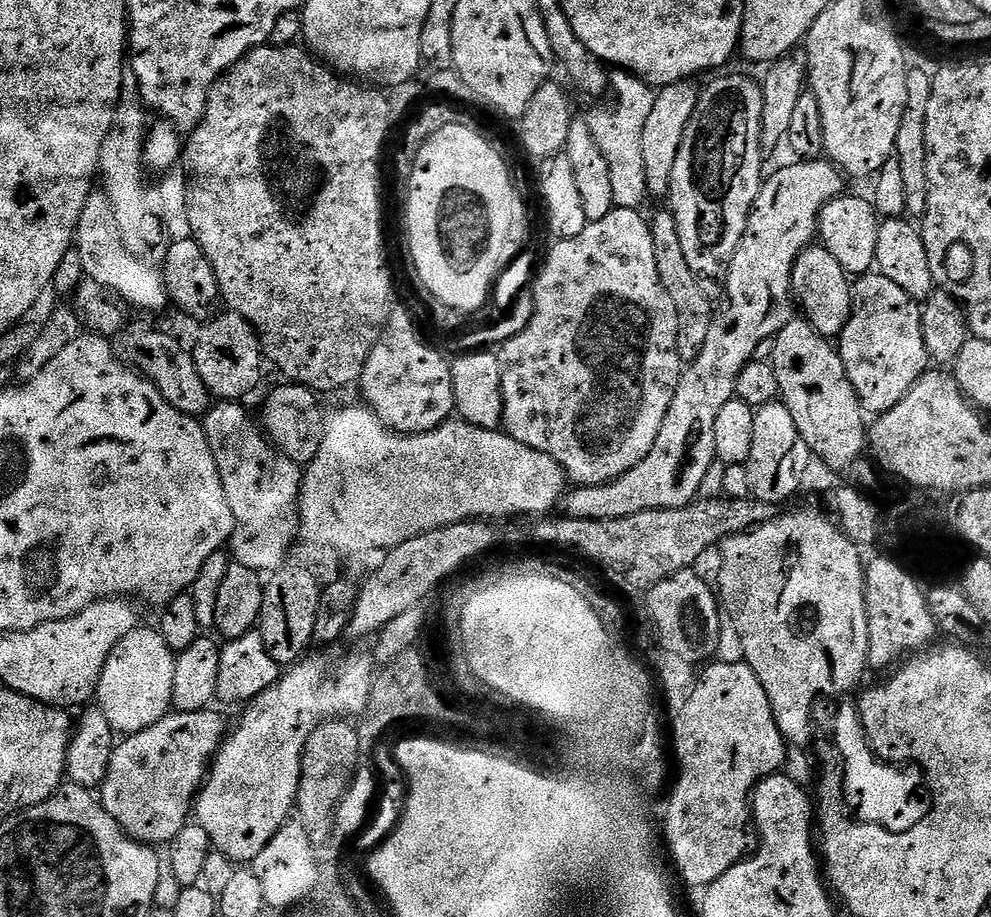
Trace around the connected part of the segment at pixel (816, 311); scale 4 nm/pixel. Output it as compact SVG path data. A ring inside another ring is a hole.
M822 246L805 248L796 259L796 266L792 271L792 283L798 293L803 315L808 323L814 326L814 330L829 338L839 337L852 316L854 284L849 273L845 272L838 262L838 258L834 258L834 254L830 254Z

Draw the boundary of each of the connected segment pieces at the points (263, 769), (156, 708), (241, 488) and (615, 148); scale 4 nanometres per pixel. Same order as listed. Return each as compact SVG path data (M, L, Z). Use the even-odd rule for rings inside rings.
M371 651L368 652L350 653L333 672L332 664L326 657L309 655L291 665L277 684L270 686L270 690L263 692L243 709L245 712L240 725L237 728L235 725L220 745L208 779L200 789L194 805L195 823L202 825L206 834L210 834L215 851L226 854L234 862L255 862L258 854L266 850L270 838L278 834L283 824L289 823L291 816L288 815L293 815L297 807L300 775L303 772L303 750L311 732L324 721L333 718L359 717L367 705L374 679L374 656Z
M137 626L120 639L118 646L114 646L102 670L100 685L96 687L98 707L106 714L113 732L117 734L146 730L168 715L172 708L176 656L160 631L155 627L144 627Z
M219 401L211 406L202 418L208 445L215 456L223 489L230 508L234 511L234 534L229 540L235 563L254 569L261 574L277 570L285 565L288 550L300 536L300 488L303 469L283 454L265 436L259 423L254 422L249 412L239 401Z
M616 70L610 76L610 88L616 91L616 105L613 108L596 108L586 116L594 142L610 166L610 183L613 184L614 202L617 208L639 209L643 200L649 199L646 186L646 165L642 158L642 129L650 106L654 106L654 92L639 76L623 70Z

